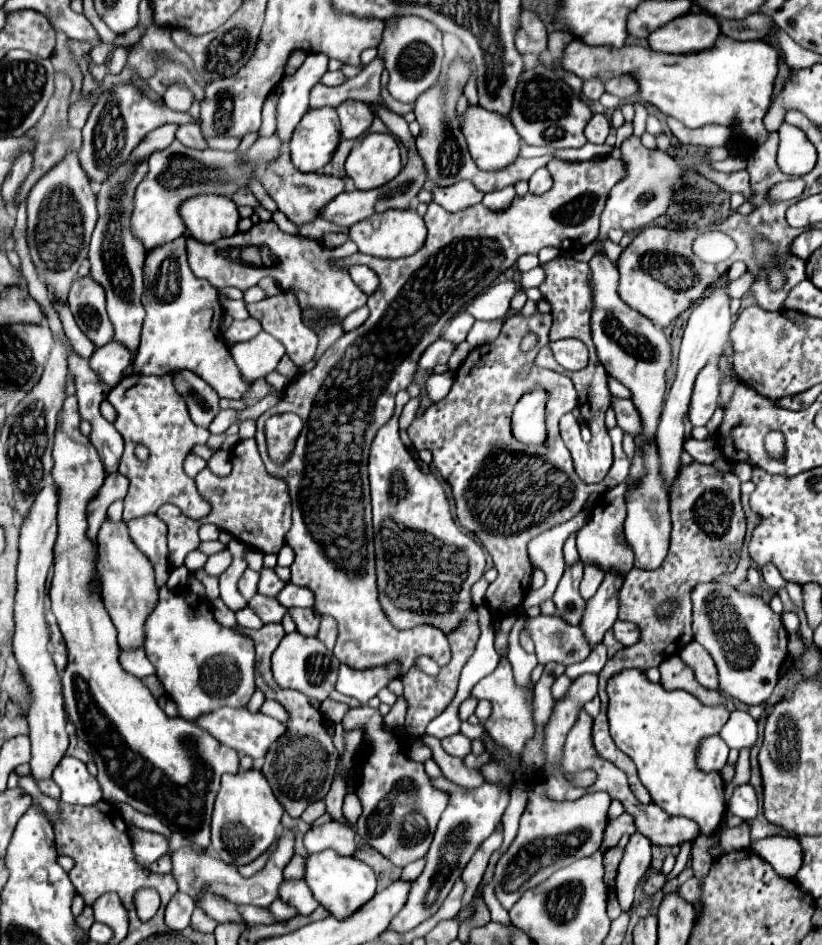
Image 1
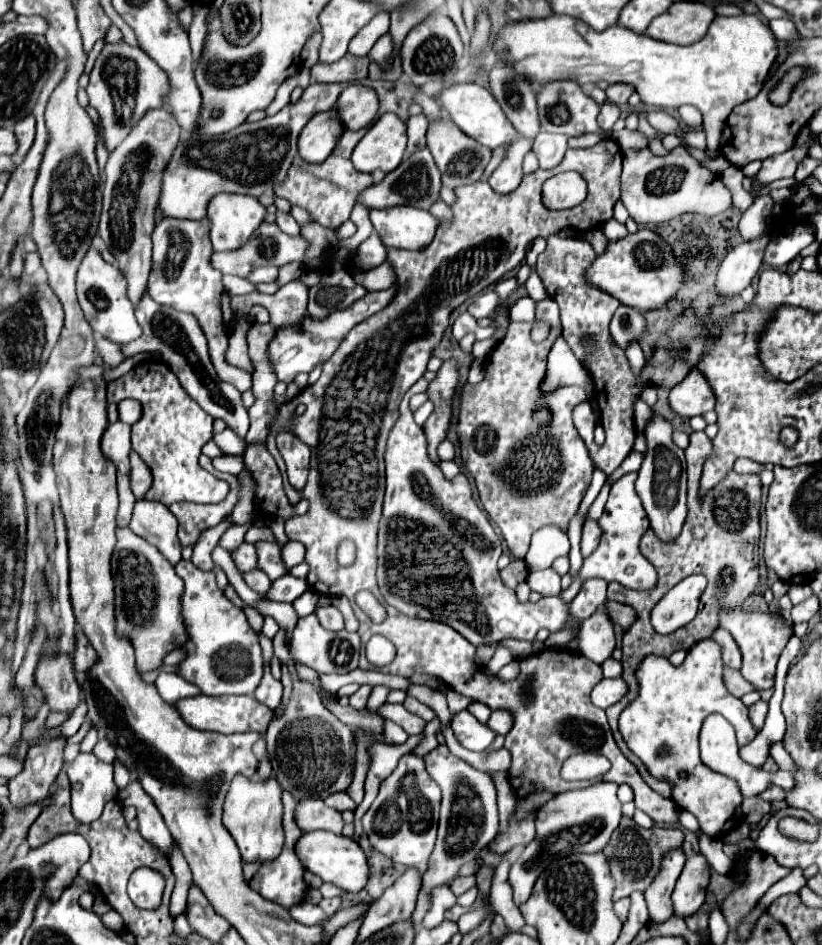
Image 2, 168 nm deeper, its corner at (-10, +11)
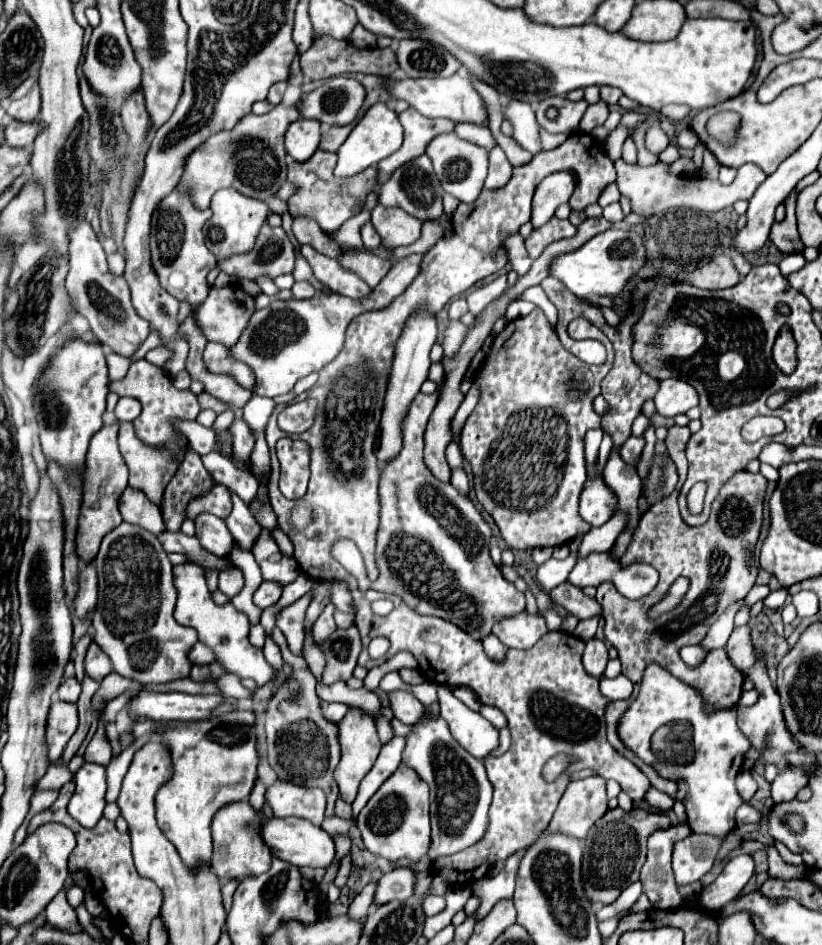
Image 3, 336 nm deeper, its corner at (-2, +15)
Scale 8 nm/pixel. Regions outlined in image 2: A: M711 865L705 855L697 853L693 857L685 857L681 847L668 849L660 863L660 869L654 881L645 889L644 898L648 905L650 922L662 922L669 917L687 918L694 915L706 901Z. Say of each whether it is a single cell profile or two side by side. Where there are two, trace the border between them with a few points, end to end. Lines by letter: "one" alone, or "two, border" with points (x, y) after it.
A: two, border (687, 859), (678, 874), (671, 894), (674, 913)

